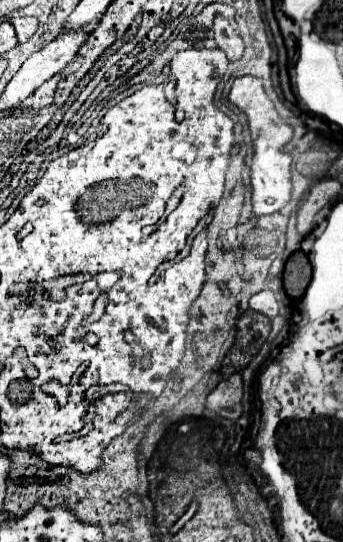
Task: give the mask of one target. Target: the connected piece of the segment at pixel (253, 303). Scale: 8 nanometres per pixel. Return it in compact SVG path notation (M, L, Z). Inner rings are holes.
M264 289L256 295L252 295L250 297L250 309L264 313L266 317L276 317L278 315L278 303L276 303L274 293L270 289Z

